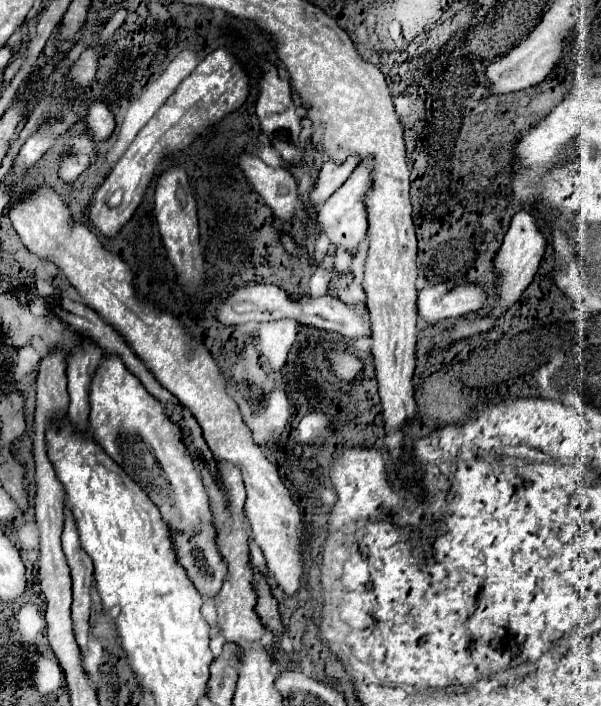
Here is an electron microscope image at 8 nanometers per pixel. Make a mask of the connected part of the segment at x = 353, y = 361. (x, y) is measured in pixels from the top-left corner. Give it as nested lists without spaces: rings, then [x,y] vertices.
[[[330,352],[328,354],[330,362],[332,362],[332,370],[336,372],[338,378],[342,380],[354,380],[360,376],[360,368],[362,368],[362,362],[348,354],[348,352]]]

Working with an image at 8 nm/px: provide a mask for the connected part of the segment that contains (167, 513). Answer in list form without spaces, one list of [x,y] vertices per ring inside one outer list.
[[[106,356],[104,364],[96,370],[90,386],[90,428],[96,444],[102,446],[102,450],[134,480],[138,486],[148,494],[148,498],[158,506],[162,520],[168,522],[168,528],[174,532],[172,534],[172,544],[176,552],[178,564],[186,570],[186,576],[190,582],[196,586],[196,590],[208,598],[214,598],[228,574],[228,564],[224,562],[218,544],[216,544],[216,526],[210,510],[210,500],[202,484],[200,470],[192,462],[188,450],[182,444],[182,434],[180,428],[170,422],[170,418],[164,412],[164,406],[152,398],[140,380],[124,366],[124,362],[118,356]]]

